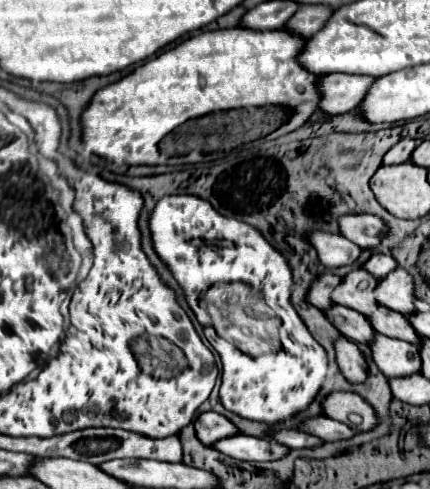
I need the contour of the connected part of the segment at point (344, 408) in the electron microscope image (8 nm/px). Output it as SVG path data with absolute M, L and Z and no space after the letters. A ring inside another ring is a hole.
M346 391L330 393L322 401L322 411L326 417L346 423L354 431L368 431L378 423L374 409L356 393Z

